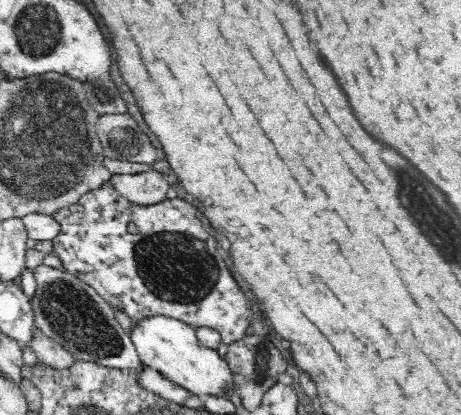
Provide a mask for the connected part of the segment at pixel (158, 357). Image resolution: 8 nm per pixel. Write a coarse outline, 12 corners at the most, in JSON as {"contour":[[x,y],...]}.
{"contour":[[163,315],[133,323],[145,366],[193,395],[234,391],[229,364],[196,329]]}

